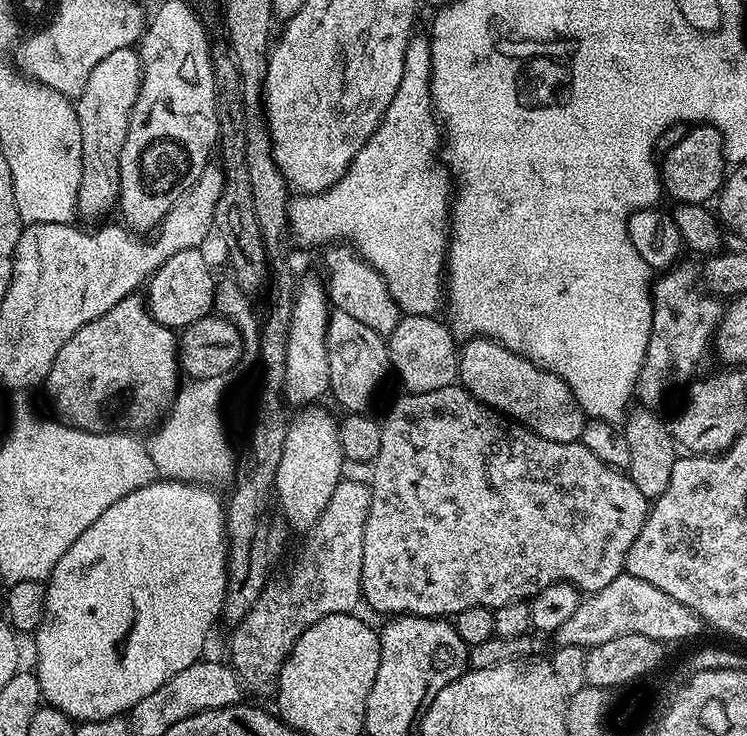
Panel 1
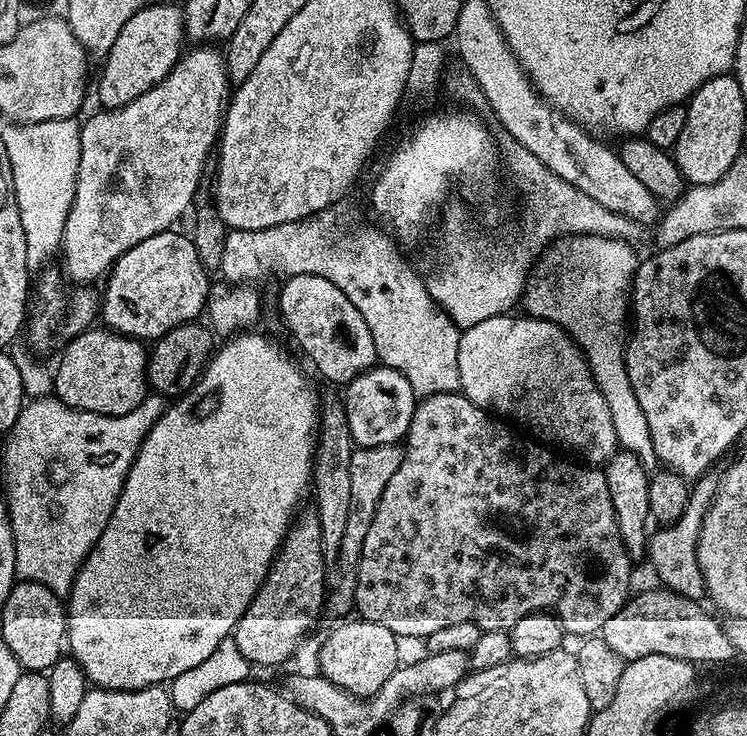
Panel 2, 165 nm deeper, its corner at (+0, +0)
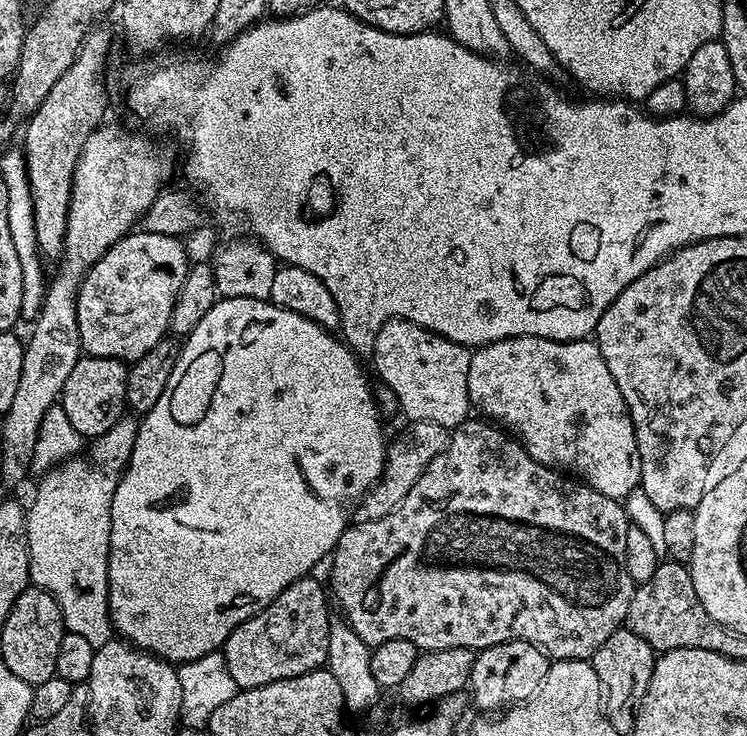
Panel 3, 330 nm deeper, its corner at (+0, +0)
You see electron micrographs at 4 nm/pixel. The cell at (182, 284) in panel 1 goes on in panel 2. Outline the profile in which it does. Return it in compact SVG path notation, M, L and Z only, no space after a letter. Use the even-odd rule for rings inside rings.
M177 230L159 232L146 242L138 242L126 254L122 254L107 273L108 285L102 291L99 315L104 316L103 323L111 331L120 332L123 336L133 336L141 342L155 342L161 340L167 332L183 324L193 323L196 316L205 311L210 291L210 272L204 268L191 235L184 236Z

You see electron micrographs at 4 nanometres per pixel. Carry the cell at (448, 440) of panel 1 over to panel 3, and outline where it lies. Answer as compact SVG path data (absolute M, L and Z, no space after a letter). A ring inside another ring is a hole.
M469 418L451 429L446 450L442 450L442 454L438 454L438 458L434 458L434 462L426 466L418 482L410 486L410 494L402 498L399 506L389 516L377 520L361 519L359 523L360 525L356 525L352 522L345 527L331 553L330 592L335 603L337 600L344 611L341 612L343 619L348 621L354 634L358 634L358 638L362 638L362 642L369 646L391 640L405 640L414 642L418 650L433 652L455 648L479 650L511 640L525 640L544 649L553 661L591 661L598 646L602 646L602 642L606 642L606 638L610 638L610 634L614 634L628 619L634 585L626 570L626 530L630 523L625 505L571 475L539 464L519 440L501 430L495 423L485 422L480 418Z

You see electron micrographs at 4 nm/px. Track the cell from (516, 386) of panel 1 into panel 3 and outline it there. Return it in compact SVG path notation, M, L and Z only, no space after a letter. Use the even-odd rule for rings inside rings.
M515 336L499 340L493 344L484 344L473 351L470 358L470 378L468 379L468 393L472 408L481 417L503 426L515 439L524 445L526 451L539 464L547 468L555 468L565 474L571 474L575 479L589 484L594 490L606 494L610 498L623 501L625 496L640 486L640 455L638 454L638 442L634 434L632 419L628 413L628 407L624 405L622 394L618 390L618 382L614 382L614 374L610 374L610 366L606 366L606 358L602 358L602 350L591 339L583 340L547 340L537 336Z

